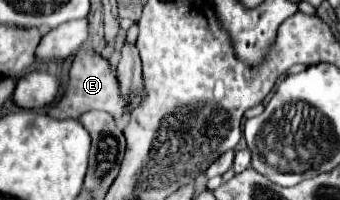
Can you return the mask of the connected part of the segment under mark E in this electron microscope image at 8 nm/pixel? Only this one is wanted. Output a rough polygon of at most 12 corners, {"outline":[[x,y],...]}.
{"outline":[[80,49],[56,119],[90,109],[122,117],[124,101],[110,63]]}

